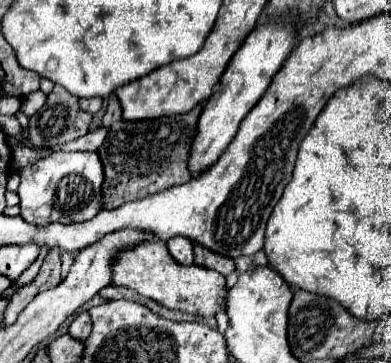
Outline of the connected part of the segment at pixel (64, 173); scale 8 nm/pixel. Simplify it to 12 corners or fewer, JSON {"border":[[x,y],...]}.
{"border":[[97,152],[19,170],[21,218],[85,222],[101,210]]}

